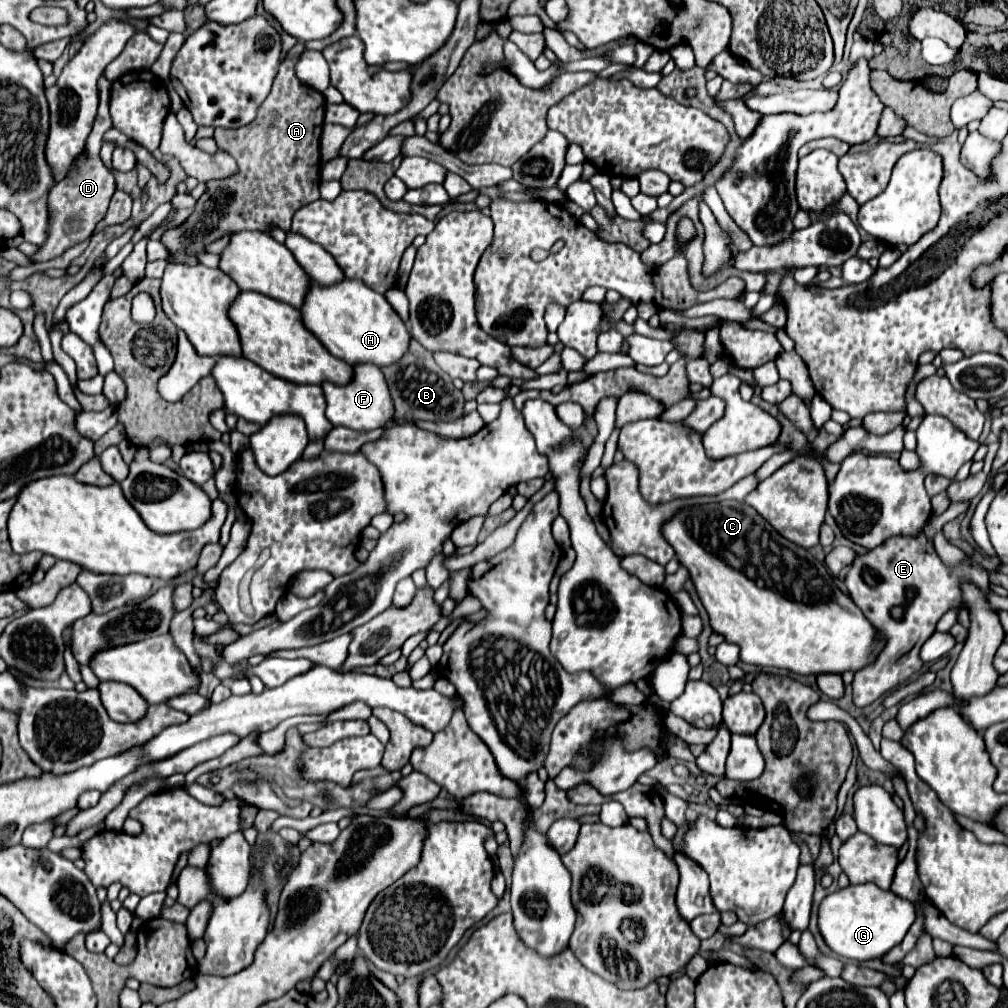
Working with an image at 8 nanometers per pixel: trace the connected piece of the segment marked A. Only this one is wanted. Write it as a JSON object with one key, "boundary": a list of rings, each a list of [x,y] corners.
{"boundary":[[[297,42],[287,52],[273,88],[257,108],[253,122],[239,128],[215,128],[217,146],[235,156],[237,172],[223,180],[207,182],[207,190],[197,200],[191,216],[181,226],[171,226],[163,232],[161,242],[169,252],[169,264],[197,266],[197,254],[205,252],[207,244],[227,232],[259,230],[261,218],[267,218],[269,224],[277,224],[281,230],[289,230],[293,214],[319,198],[319,128],[323,132],[325,98],[295,74],[295,64],[303,52],[303,42]]]}

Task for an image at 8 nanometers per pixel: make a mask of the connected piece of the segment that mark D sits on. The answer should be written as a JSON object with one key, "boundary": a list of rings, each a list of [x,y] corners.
{"boundary":[[[101,74],[99,78],[99,112],[93,124],[93,130],[85,142],[83,152],[75,158],[75,162],[71,164],[67,176],[63,180],[59,180],[53,190],[49,192],[49,208],[51,208],[51,236],[47,238],[47,242],[41,245],[41,250],[37,254],[30,257],[33,262],[48,261],[57,256],[61,256],[67,248],[87,240],[95,226],[105,218],[107,214],[107,206],[109,200],[115,192],[115,178],[111,174],[111,170],[103,164],[99,150],[101,150],[101,142],[103,142],[103,134],[113,126],[111,124],[111,116],[109,116],[109,92],[111,92],[111,82],[105,78],[105,74]]]}

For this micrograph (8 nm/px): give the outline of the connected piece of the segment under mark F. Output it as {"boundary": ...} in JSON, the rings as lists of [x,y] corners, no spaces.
{"boundary":[[[361,364],[359,368],[353,368],[355,376],[347,386],[335,386],[331,382],[323,382],[323,392],[327,398],[327,420],[333,426],[345,426],[355,432],[371,432],[377,428],[387,428],[389,422],[395,420],[395,406],[391,402],[387,380],[381,372],[381,368],[375,368],[373,364]]]}

